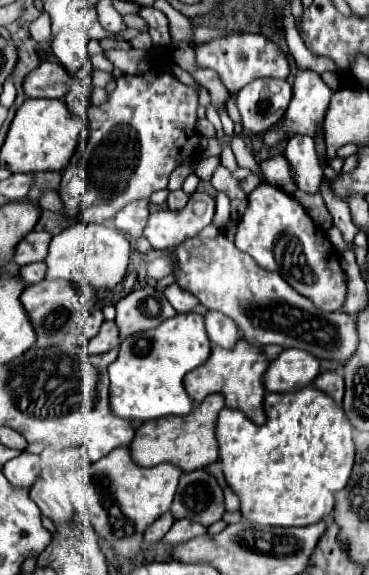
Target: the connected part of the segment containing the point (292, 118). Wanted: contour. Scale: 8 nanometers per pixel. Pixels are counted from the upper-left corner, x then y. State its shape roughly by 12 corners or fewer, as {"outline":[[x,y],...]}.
{"outline":[[297,71],[281,125],[267,147],[323,131],[333,91],[317,73]]}

